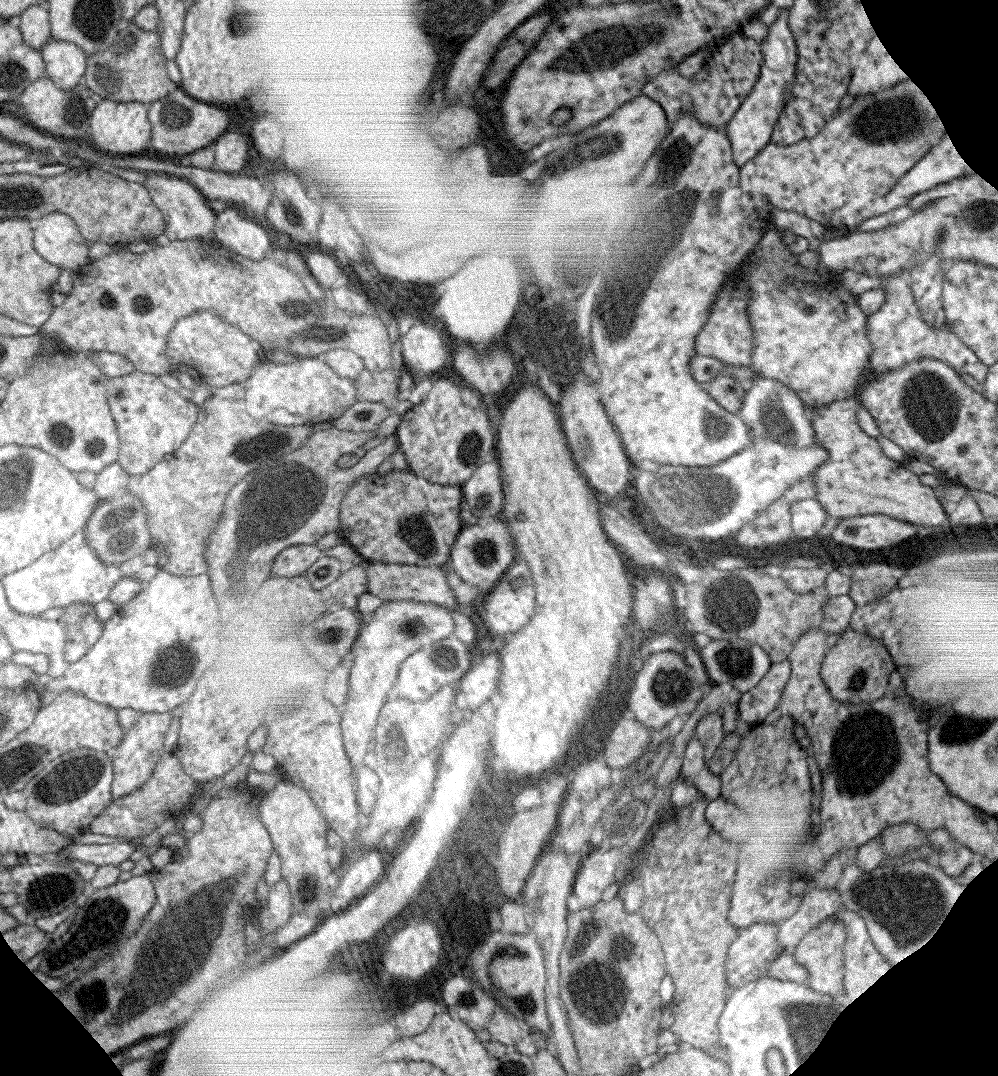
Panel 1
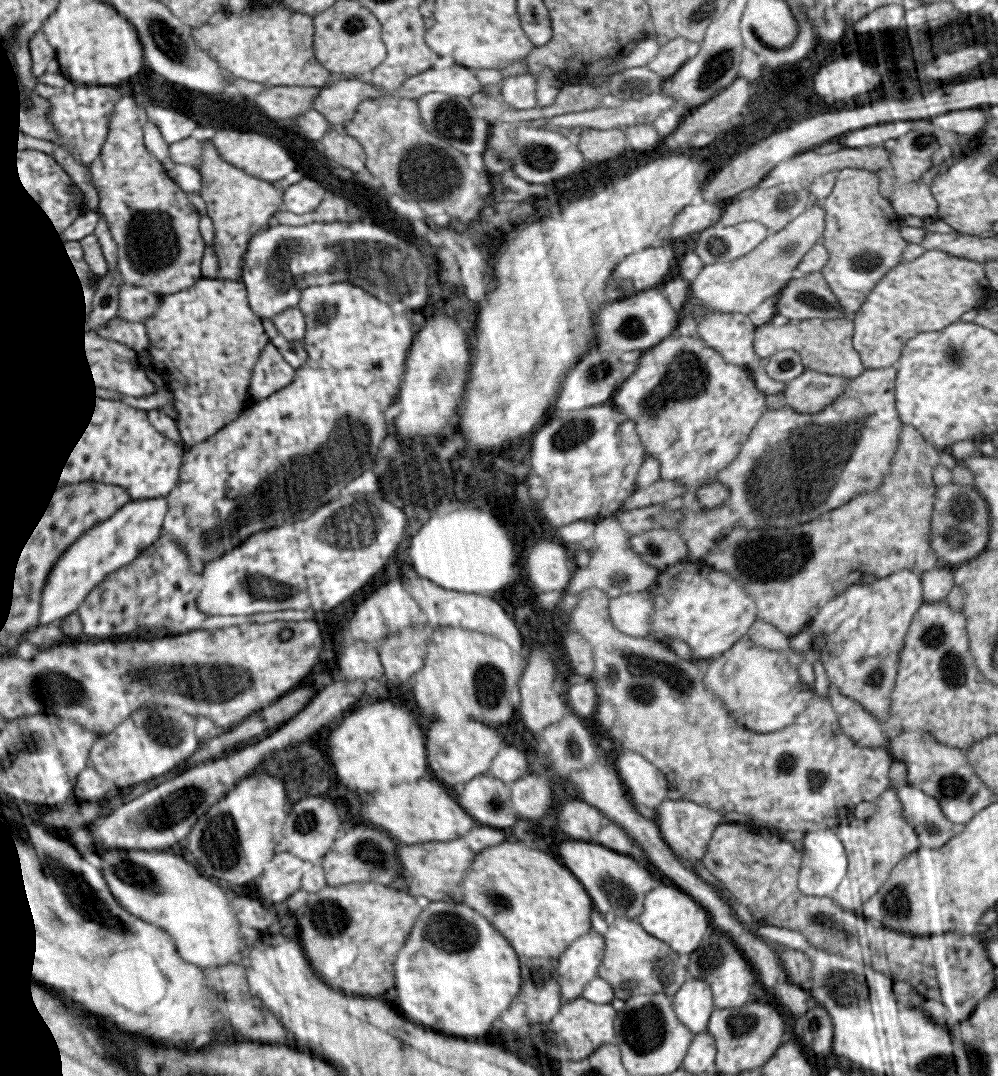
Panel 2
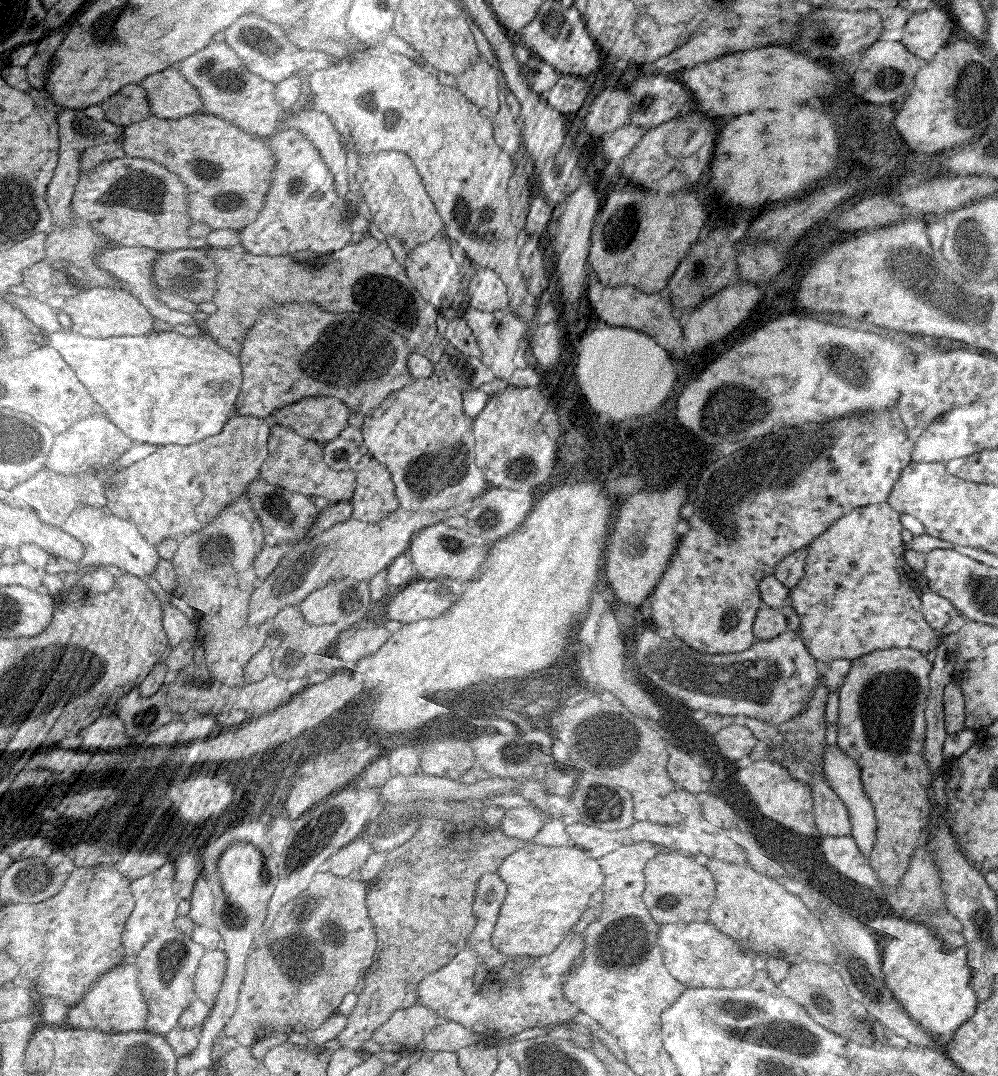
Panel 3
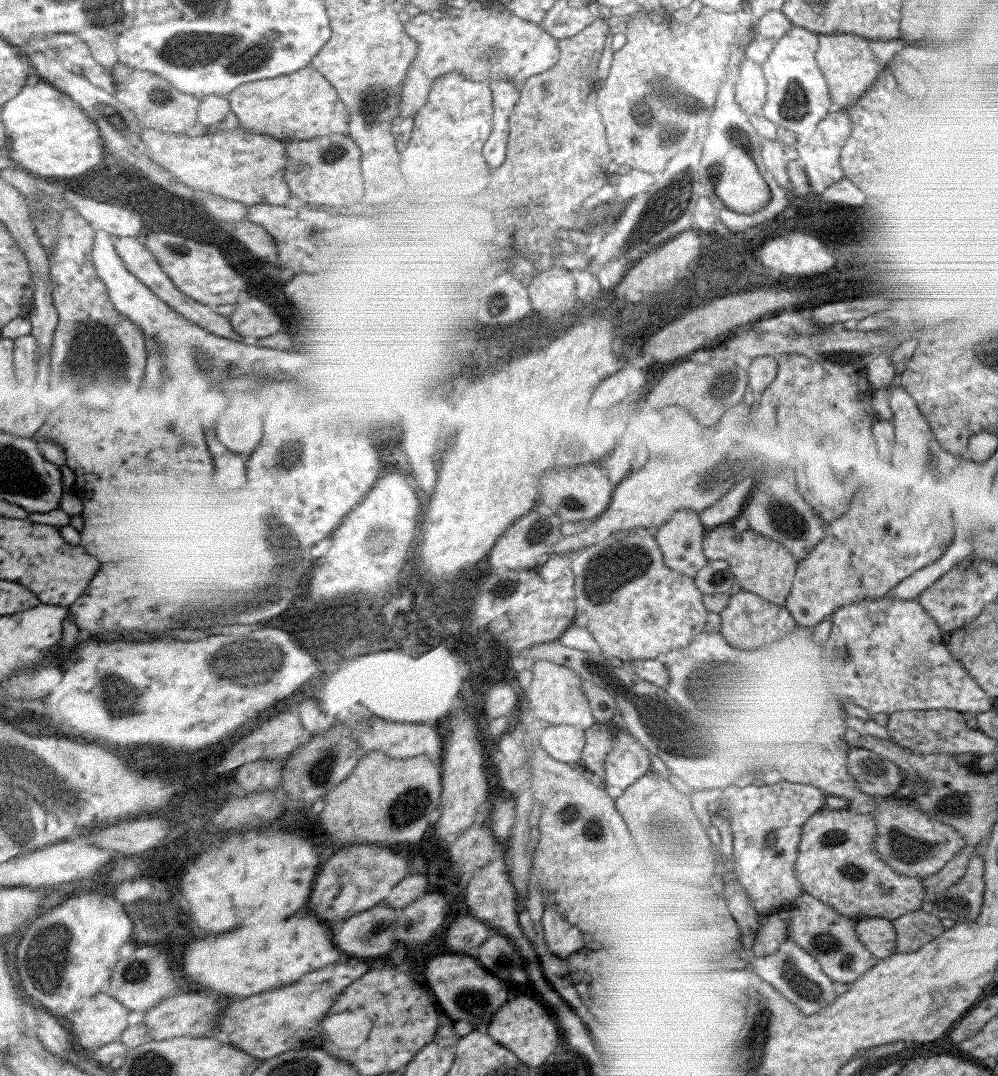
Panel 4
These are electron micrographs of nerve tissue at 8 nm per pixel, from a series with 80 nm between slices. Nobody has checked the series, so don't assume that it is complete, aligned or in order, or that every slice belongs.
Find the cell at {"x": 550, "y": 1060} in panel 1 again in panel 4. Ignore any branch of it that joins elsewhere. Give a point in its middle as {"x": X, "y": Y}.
{"x": 750, "y": 94}

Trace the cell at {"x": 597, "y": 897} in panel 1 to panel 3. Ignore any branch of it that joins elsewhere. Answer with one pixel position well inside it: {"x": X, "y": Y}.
{"x": 355, "y": 856}

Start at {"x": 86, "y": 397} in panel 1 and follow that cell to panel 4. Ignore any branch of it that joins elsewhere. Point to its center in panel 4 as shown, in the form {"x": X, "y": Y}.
{"x": 837, "y": 866}

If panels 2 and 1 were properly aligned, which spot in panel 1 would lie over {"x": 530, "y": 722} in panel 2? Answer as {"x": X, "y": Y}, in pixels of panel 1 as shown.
{"x": 333, "y": 211}

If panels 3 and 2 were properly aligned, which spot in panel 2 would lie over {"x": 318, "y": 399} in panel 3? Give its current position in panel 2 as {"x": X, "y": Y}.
{"x": 825, "y": 409}

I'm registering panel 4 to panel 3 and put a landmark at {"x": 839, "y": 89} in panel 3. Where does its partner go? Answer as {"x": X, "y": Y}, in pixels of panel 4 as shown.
{"x": 188, "y": 958}

